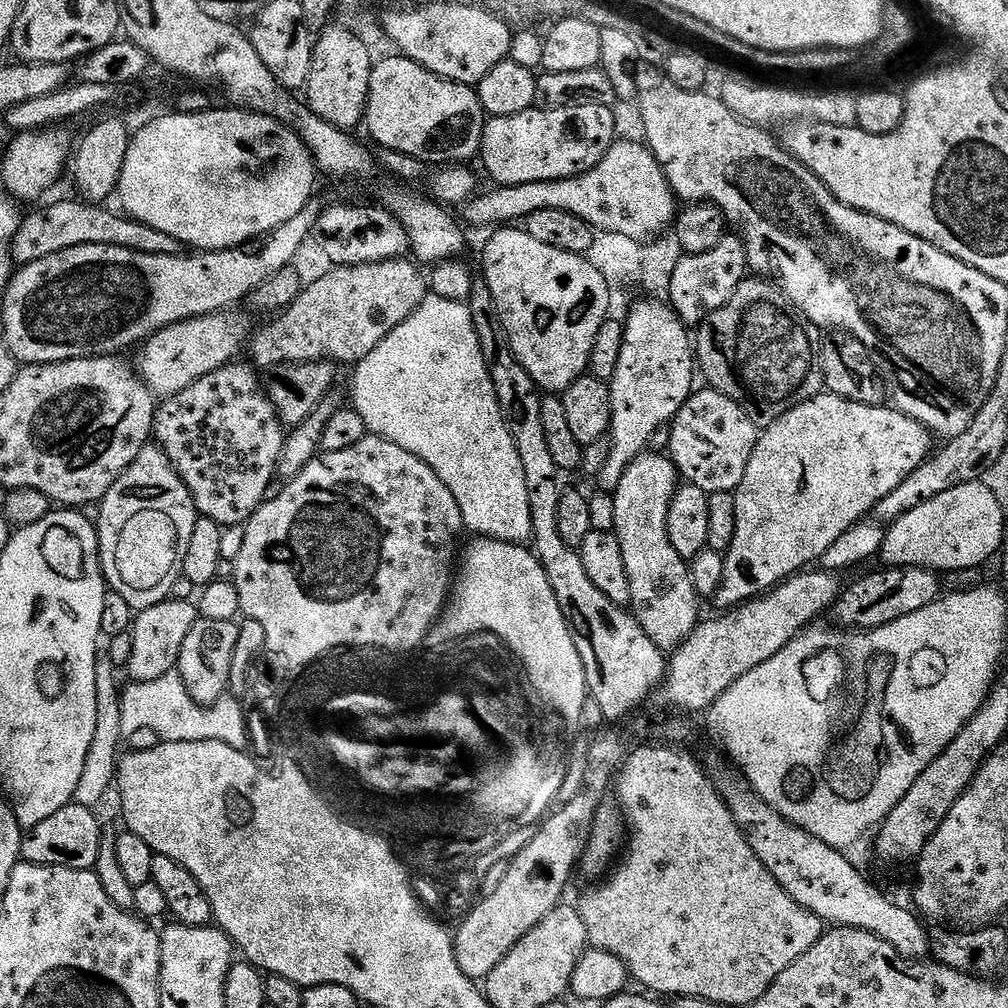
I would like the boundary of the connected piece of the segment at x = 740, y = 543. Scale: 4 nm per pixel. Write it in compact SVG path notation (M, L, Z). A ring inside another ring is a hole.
M831 394L815 396L813 400L802 402L791 408L786 414L782 414L782 418L778 418L759 433L754 446L754 454L750 454L750 462L746 466L746 474L742 474L742 482L736 487L734 542L730 542L728 551L723 553L725 570L722 573L721 584L717 588L714 603L720 607L720 610L732 610L749 600L763 597L783 580L820 562L823 555L826 554L826 550L838 541L844 531L850 530L855 524L863 521L873 511L876 504L882 502L891 491L896 490L912 471L918 470L920 464L923 464L933 451L932 443L934 443L934 437L928 428L919 424L914 418L902 414L897 408L880 404L863 404Z

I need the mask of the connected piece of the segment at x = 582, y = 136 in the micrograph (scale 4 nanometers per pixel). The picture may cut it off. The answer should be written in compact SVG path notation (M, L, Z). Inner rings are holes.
M566 106L562 110L546 110L530 107L524 113L510 114L509 117L493 116L485 123L484 137L480 143L479 159L484 159L484 168L496 179L497 185L509 188L530 182L569 180L590 171L612 149L618 139L616 116L606 106Z

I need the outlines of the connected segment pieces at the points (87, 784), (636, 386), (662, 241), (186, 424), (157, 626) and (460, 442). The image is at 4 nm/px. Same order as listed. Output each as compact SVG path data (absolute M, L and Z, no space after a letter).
M109 631L100 632L97 645L98 654L95 655L95 674L97 675L98 689L98 725L94 732L94 740L90 744L90 751L86 756L86 765L82 779L78 782L78 789L75 791L74 802L90 809L95 809L109 790L111 784L115 783L120 761L118 746L123 741L121 698L122 691L120 681L116 674L118 668L112 662L110 646L113 635Z
M640 300L628 312L628 321L624 324L624 341L620 344L620 353L616 356L616 369L612 372L612 380L610 379L610 391L612 394L612 426L610 429L610 443L608 446L608 453L606 454L606 462L602 462L602 466L594 473L594 480L602 491L607 494L615 494L618 490L618 482L622 482L622 474L626 474L626 466L634 460L634 458L641 456L642 453L649 447L648 439L652 436L652 431L655 428L671 425L672 421L676 419L676 415L682 410L682 406L688 401L689 396L694 391L692 385L692 368L694 372L694 340L690 335L688 337L689 329L680 321L678 314L673 310L671 303L660 300Z
M596 232L591 240L590 248L584 253L585 259L590 262L598 274L606 279L608 287L613 289L613 301L620 301L622 296L619 288L629 284L630 281L638 282L648 288L667 291L670 278L677 268L682 250L675 234L664 234L655 240L639 242L629 240L624 234L613 232Z
M233 362L225 368L214 370L198 378L198 382L186 386L186 390L167 397L159 405L154 425L155 443L163 448L177 474L186 482L196 503L197 513L222 526L243 526L260 509L269 495L268 487L272 479L277 479L286 437L286 425L262 387L262 380L256 377L257 369L240 363Z
M169 598L158 602L158 606L141 608L135 613L136 621L130 626L133 638L133 650L126 667L135 683L154 682L154 678L162 678L166 674L177 671L182 646L190 630L198 619L198 608L188 600Z
M431 294L425 296L418 310L414 310L414 314L406 318L406 322L390 330L390 334L386 334L386 338L382 338L382 342L378 342L378 346L374 346L374 350L370 350L370 354L366 354L366 358L362 358L359 364L355 365L353 372L356 373L352 376L350 407L362 418L365 429L371 435L381 436L386 442L394 442L394 446L402 446L402 450L410 450L414 458L422 458L422 462L426 462L426 466L430 466L430 470L434 470L434 474L438 474L438 478L446 482L446 490L454 494L454 502L458 502L462 510L464 526L469 533L476 532L472 534L480 538L491 538L511 544L527 545L533 539L530 494L526 494L526 474L522 470L522 458L518 458L518 446L514 446L514 438L506 426L502 406L498 404L498 394L494 390L494 382L490 378L490 370L486 366L486 358L478 342L478 330L474 326L472 312L465 301L438 298Z

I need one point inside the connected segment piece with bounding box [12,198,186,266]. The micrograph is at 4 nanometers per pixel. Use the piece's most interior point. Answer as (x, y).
(69, 223)

